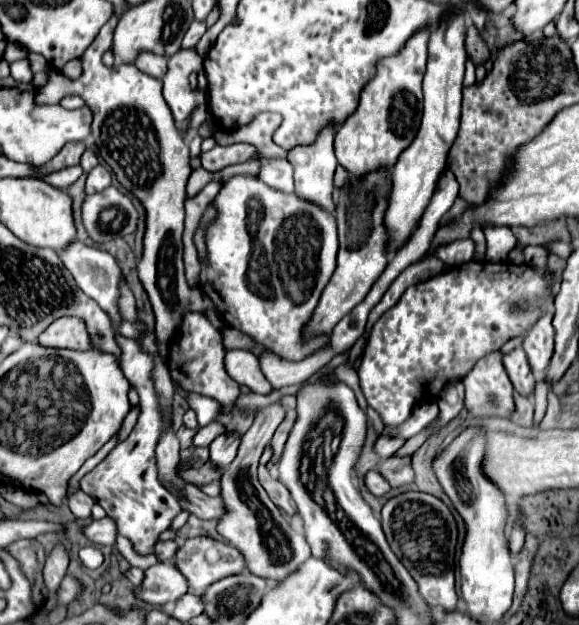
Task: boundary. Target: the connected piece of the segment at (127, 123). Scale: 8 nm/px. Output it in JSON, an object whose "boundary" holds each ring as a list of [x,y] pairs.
{"boundary":[[[112,16],[88,46],[82,56],[84,74],[78,80],[66,80],[60,72],[48,70],[50,80],[36,92],[36,104],[58,104],[62,96],[78,94],[92,110],[92,140],[98,146],[100,156],[114,170],[118,182],[146,208],[144,256],[138,262],[138,274],[156,314],[154,334],[160,342],[170,342],[186,312],[204,312],[212,308],[208,296],[198,288],[190,288],[184,276],[182,232],[186,182],[192,174],[190,154],[188,144],[182,140],[174,124],[174,116],[162,96],[162,80],[140,72],[132,64],[120,64],[116,68],[106,68],[102,64],[102,54],[112,46],[116,24],[118,18]]]}

